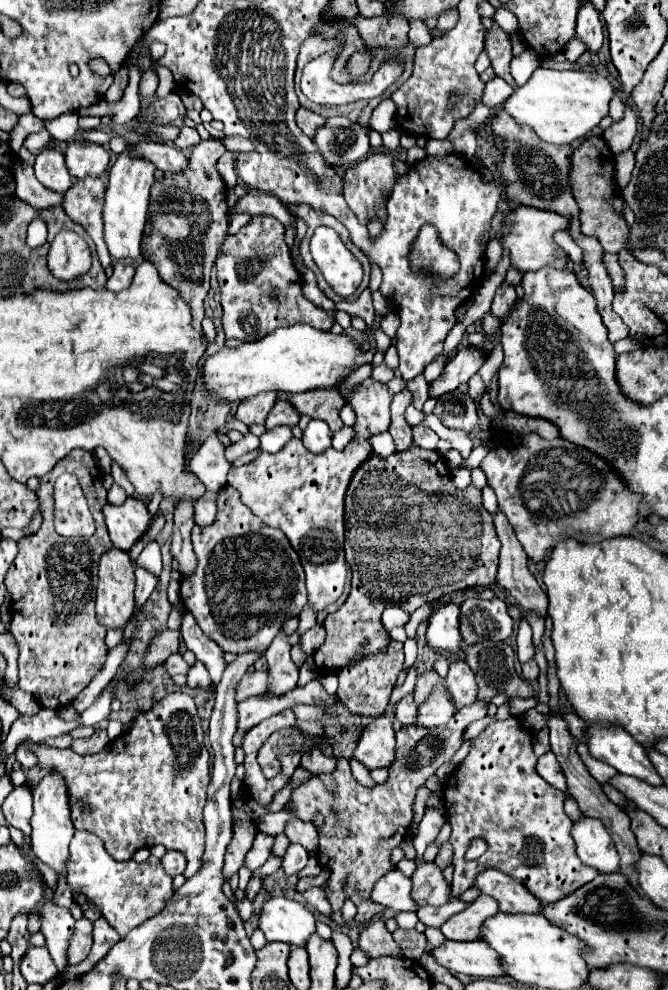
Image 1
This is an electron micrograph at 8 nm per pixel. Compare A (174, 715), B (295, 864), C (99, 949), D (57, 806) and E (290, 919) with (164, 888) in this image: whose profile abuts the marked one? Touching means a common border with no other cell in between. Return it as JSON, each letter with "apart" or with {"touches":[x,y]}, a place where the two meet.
{"A":{"touches":[102,845]},"B":"apart","C":{"touches":[111,926]},"D":{"touches":[69,850]},"E":"apart"}

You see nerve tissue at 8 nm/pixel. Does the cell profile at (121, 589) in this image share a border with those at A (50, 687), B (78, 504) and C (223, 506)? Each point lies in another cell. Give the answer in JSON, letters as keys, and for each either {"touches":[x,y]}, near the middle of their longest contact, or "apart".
{"A":{"touches":[96,587]},"B":"apart","C":"apart"}

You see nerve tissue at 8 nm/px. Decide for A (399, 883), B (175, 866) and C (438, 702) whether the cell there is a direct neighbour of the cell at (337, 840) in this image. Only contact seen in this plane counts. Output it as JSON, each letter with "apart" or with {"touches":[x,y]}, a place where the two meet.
{"A":{"touches":[373,888]},"B":"apart","C":{"touches":[435,726]}}

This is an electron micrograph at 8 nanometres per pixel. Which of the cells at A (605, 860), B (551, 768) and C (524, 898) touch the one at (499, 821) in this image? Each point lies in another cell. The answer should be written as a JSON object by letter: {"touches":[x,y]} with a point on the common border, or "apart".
{"A":{"touches":[576,851]},"B":{"touches":[545,779]},"C":{"touches":[509,877]}}

